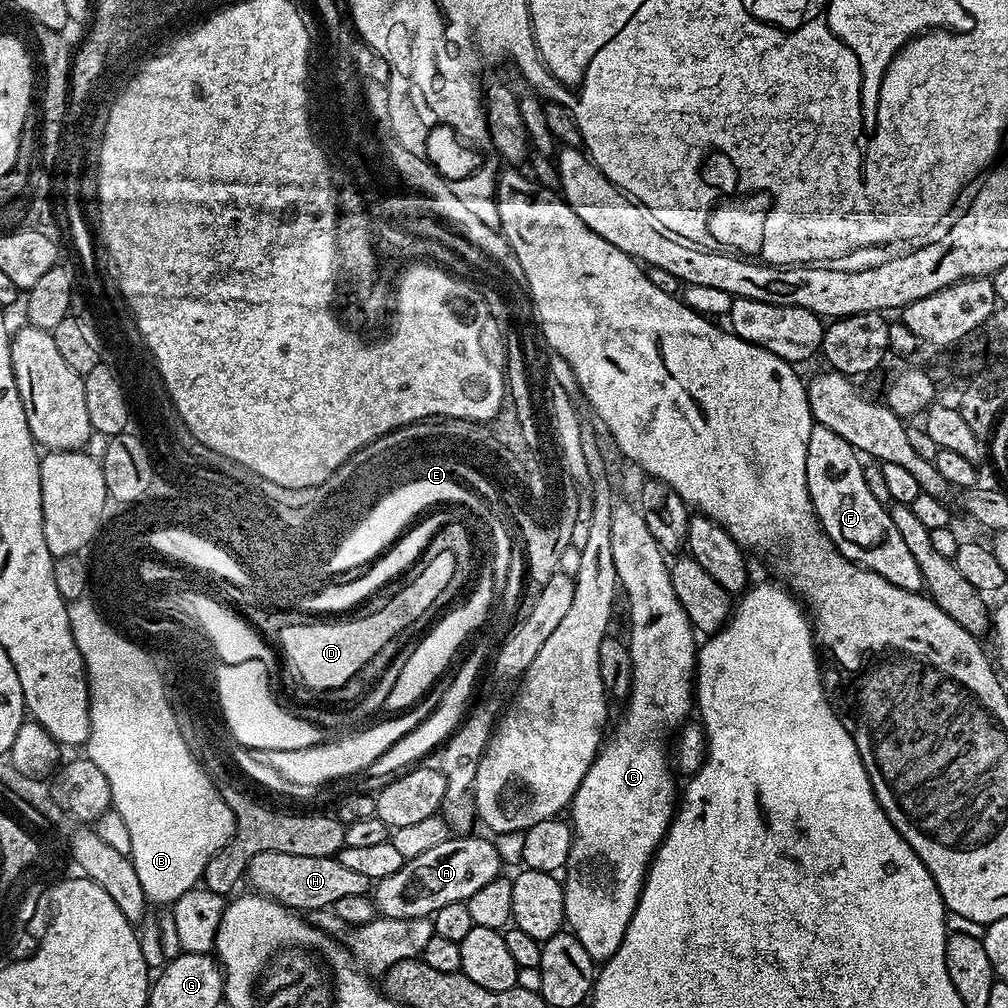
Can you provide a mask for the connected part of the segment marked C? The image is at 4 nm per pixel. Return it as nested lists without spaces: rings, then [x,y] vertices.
[[[616,502],[612,508],[610,542],[613,543],[614,567],[623,599],[624,596],[628,599],[628,618],[632,622],[632,633],[626,636],[632,659],[632,688],[626,697],[628,709],[625,710],[612,741],[610,736],[596,753],[590,770],[586,770],[586,778],[582,778],[572,799],[572,845],[566,871],[562,876],[564,923],[567,931],[576,936],[582,946],[586,946],[586,954],[590,954],[590,958],[597,962],[608,960],[616,953],[618,946],[622,946],[626,926],[630,926],[630,918],[640,900],[648,866],[676,815],[678,784],[676,788],[676,780],[672,777],[674,768],[670,763],[669,753],[664,753],[664,748],[660,745],[660,735],[671,728],[671,732],[679,729],[689,719],[688,711],[693,711],[698,651],[697,633],[686,610],[682,610],[682,602],[678,602],[678,594],[674,594],[674,582],[670,582],[669,561],[658,542],[654,542],[650,529],[646,527],[644,515],[635,503]]]

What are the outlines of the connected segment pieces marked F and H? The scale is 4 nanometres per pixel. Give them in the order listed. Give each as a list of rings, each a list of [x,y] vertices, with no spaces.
[[[817,423],[812,425],[810,442],[806,446],[806,486],[812,508],[816,511],[816,518],[820,521],[820,527],[847,560],[852,560],[861,568],[869,568],[874,574],[886,578],[886,582],[894,582],[894,586],[902,586],[902,590],[920,592],[925,587],[918,563],[915,562],[905,540],[891,521],[889,509],[874,498],[874,495],[870,494],[869,487],[866,486],[863,466],[858,462],[856,449],[850,446],[850,442],[846,442],[846,438],[841,438],[838,434],[834,434],[834,430],[826,430],[826,426]]]
[[[263,851],[256,854],[245,868],[246,880],[261,896],[270,897],[292,911],[307,912],[312,909],[333,907],[339,898],[347,895],[367,895],[372,882],[361,873],[347,869],[339,857],[307,857],[300,854],[283,854],[277,851]]]

